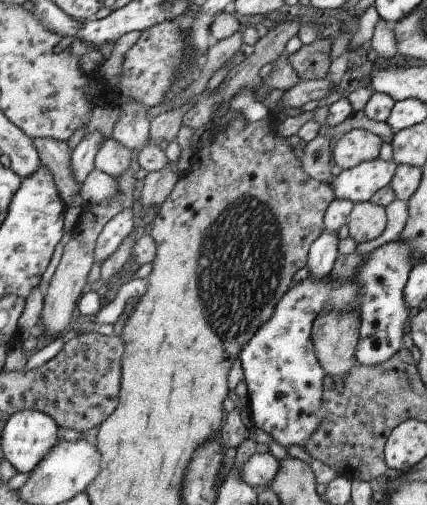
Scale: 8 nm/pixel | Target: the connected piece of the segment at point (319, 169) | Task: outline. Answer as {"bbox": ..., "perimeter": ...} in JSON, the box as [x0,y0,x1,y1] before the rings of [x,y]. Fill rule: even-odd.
{"bbox":[298,136,335,184],"perimeter":[[[316,136],[306,143],[298,160],[300,166],[316,182],[329,184],[334,178],[330,173],[331,148],[335,138]]]}

